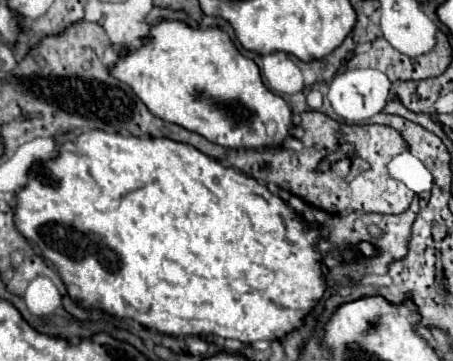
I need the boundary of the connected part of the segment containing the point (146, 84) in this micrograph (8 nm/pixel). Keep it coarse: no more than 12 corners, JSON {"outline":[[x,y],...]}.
{"outline":[[160,19],[110,75],[222,147],[274,147],[288,103],[220,27]]}

